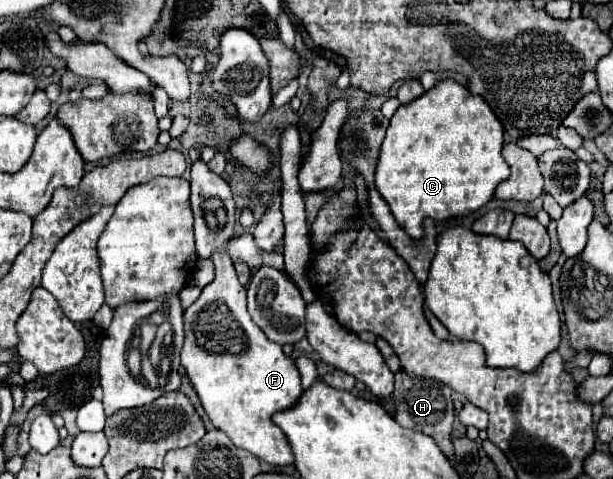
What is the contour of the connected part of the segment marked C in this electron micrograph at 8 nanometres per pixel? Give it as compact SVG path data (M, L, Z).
M447 79L447 81L441 81L435 89L423 93L421 99L415 99L407 105L401 105L397 109L397 113L391 117L391 123L387 127L387 135L383 139L383 145L381 145L381 151L379 151L379 161L377 161L377 169L375 169L375 189L379 191L379 195L385 199L385 203L389 205L393 217L397 219L397 223L415 239L419 241L421 237L425 237L425 231L423 231L423 221L425 219L435 219L435 221L449 221L449 219L455 219L455 217L467 217L471 213L475 213L477 209L481 209L495 193L497 185L501 181L505 181L509 177L509 165L505 163L503 155L501 155L501 149L503 149L503 129L501 129L501 123L497 121L495 113L489 109L489 105L477 97L477 95L471 95L467 91L467 87Z

